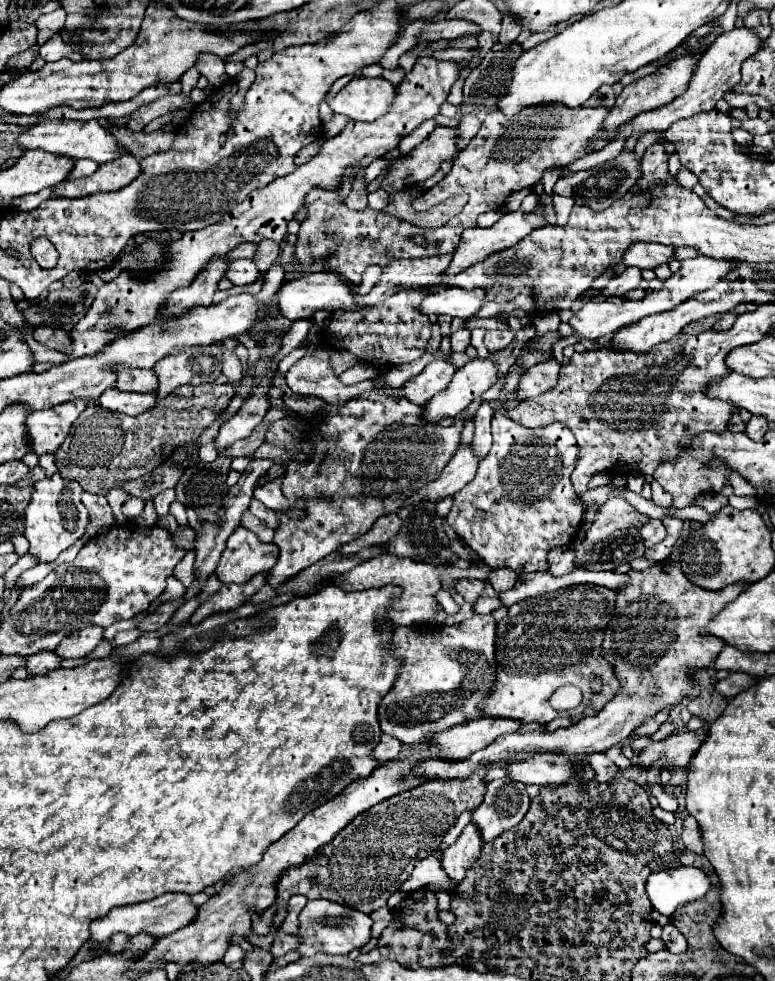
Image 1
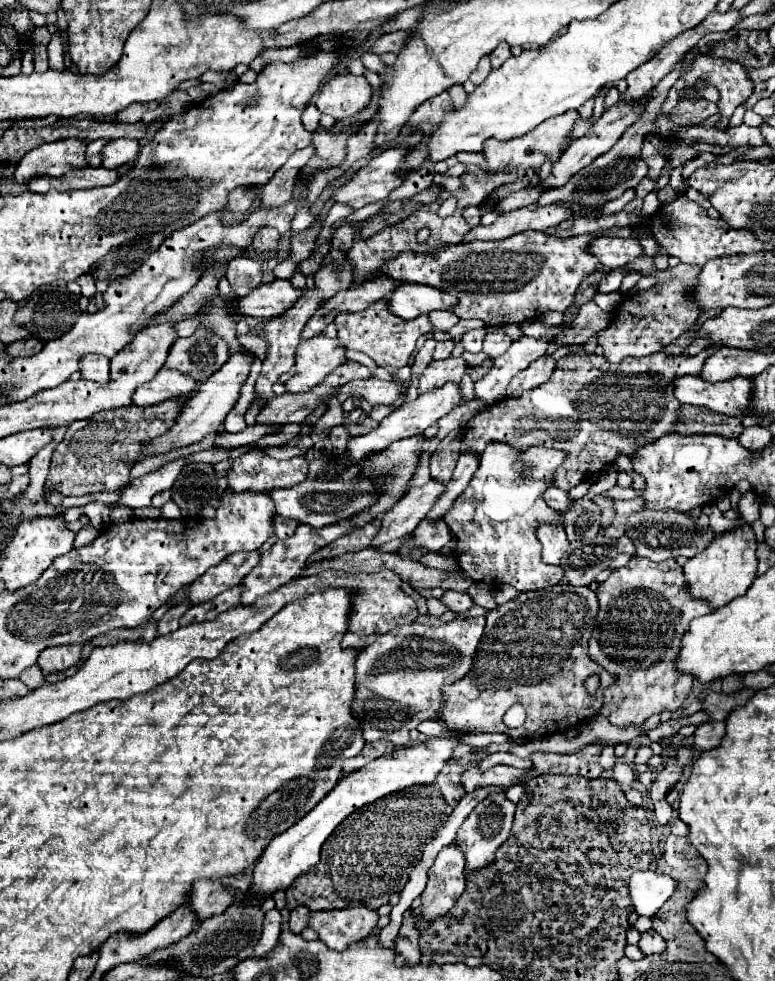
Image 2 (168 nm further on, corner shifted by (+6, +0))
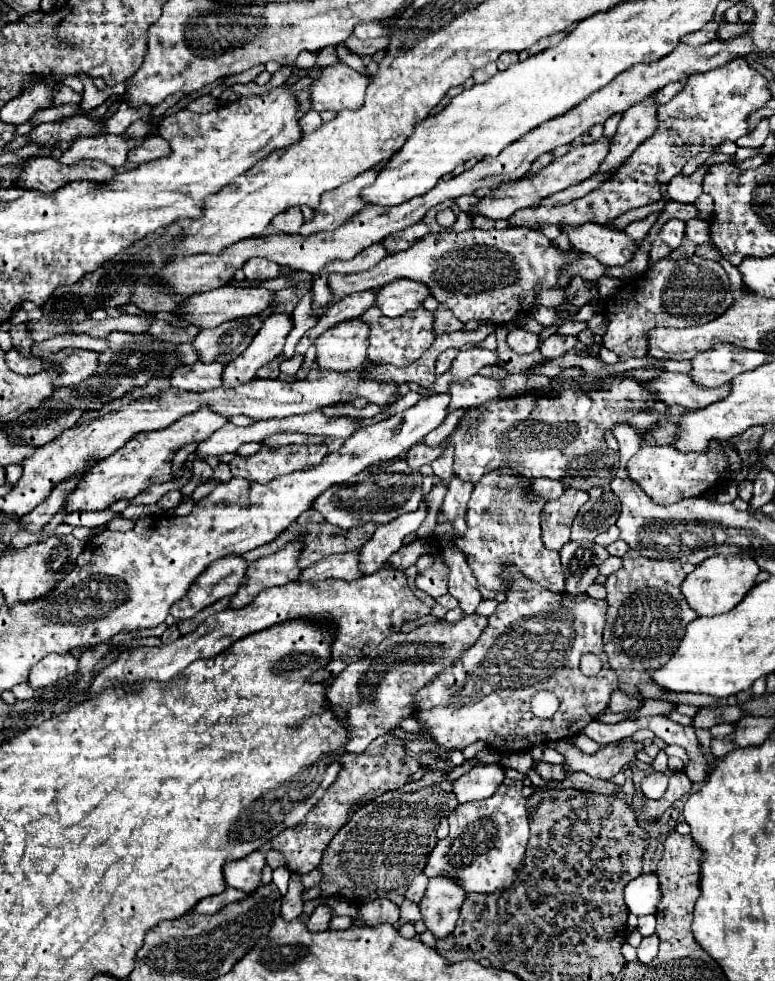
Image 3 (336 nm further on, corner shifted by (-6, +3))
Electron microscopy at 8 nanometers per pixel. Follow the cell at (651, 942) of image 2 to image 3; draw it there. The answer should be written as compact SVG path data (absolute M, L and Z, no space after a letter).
M653 934L653 936L643 938L643 942L641 942L639 948L637 948L639 962L643 962L643 964L651 962L651 960L657 956L657 952L659 952L659 936Z

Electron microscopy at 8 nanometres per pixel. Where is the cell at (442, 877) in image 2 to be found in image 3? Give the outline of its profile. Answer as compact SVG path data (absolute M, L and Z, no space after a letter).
M447 874L431 878L429 888L419 904L427 930L437 938L451 934L459 918L463 900L465 900L465 890L457 878Z

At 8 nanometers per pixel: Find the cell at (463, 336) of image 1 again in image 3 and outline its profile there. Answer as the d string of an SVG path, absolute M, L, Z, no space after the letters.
M449 348L449 350L445 350L439 358L437 358L437 376L439 374L443 374L445 370L449 370L449 366L451 366L451 362L453 362L453 358L459 354L459 348Z

